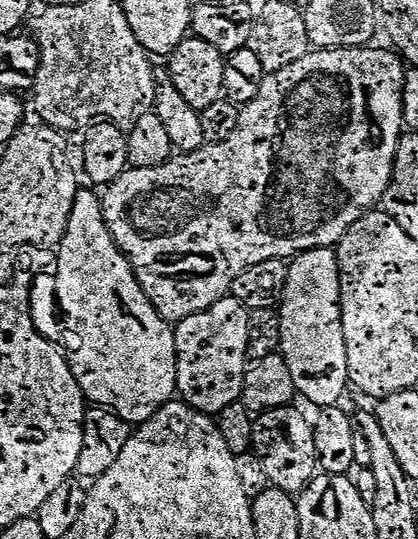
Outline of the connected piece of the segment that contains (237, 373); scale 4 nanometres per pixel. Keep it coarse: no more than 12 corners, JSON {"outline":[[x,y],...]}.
{"outline":[[226,296],[176,323],[176,391],[219,416],[240,401],[251,312]]}

